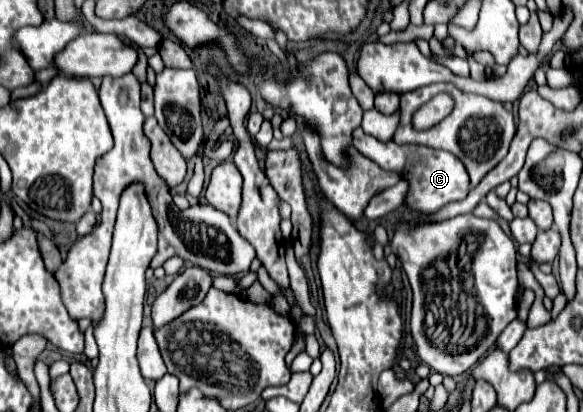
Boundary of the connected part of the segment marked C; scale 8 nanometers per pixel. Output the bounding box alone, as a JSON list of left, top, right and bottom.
[352,128,470,214]

